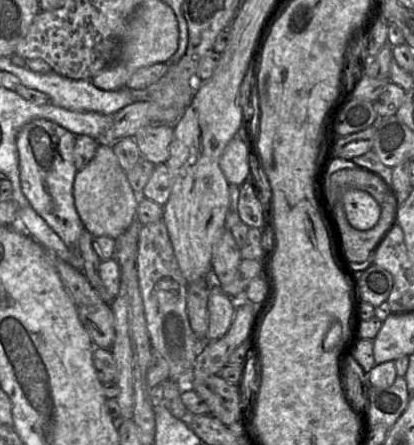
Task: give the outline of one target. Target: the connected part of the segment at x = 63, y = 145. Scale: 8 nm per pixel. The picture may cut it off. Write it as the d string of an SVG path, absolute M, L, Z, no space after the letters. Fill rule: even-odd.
M33 119L16 136L21 188L33 209L72 250L78 252L78 241L84 224L77 212L73 185L77 169L74 163L76 136L64 127L46 119Z

